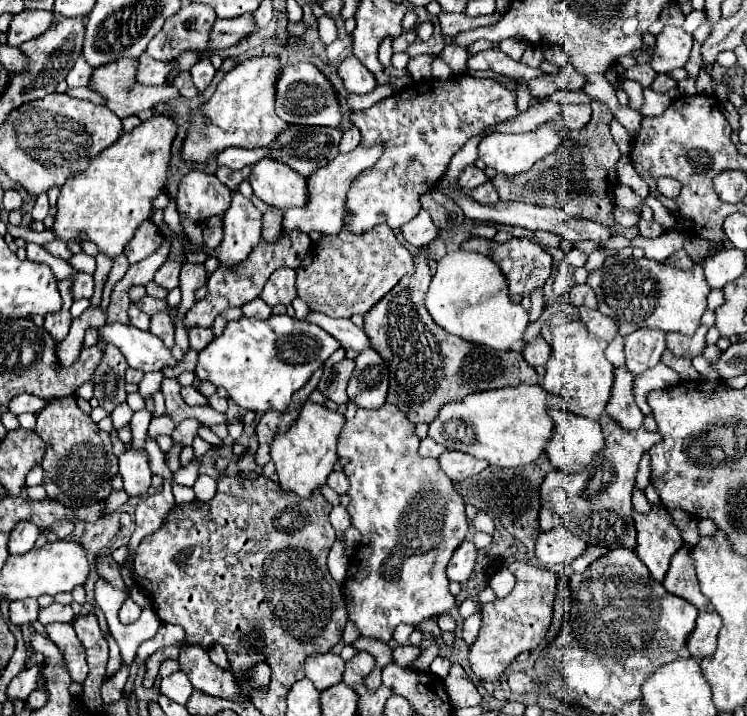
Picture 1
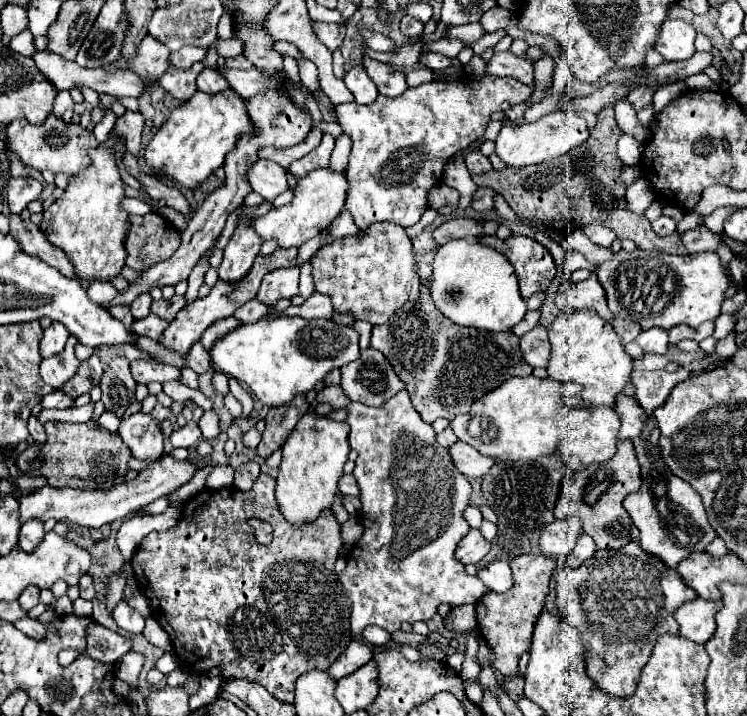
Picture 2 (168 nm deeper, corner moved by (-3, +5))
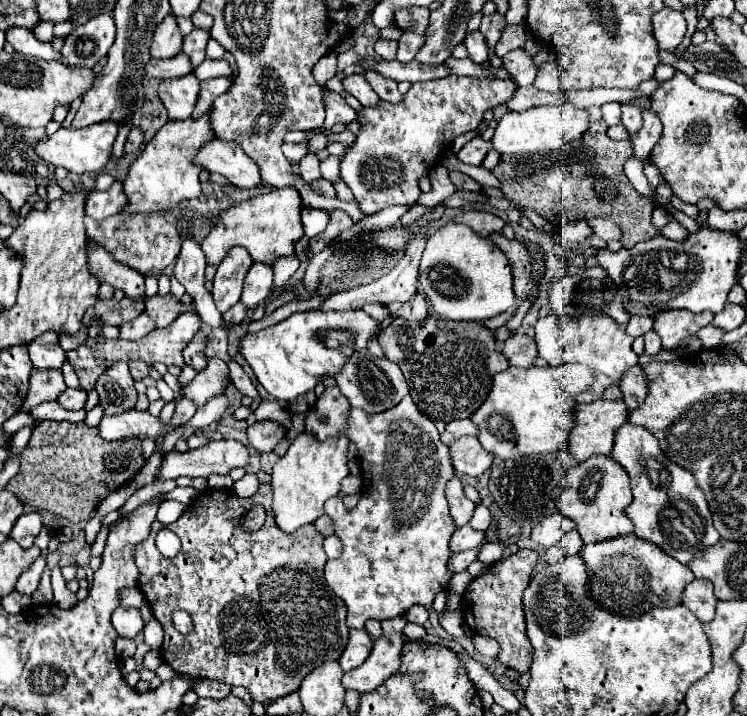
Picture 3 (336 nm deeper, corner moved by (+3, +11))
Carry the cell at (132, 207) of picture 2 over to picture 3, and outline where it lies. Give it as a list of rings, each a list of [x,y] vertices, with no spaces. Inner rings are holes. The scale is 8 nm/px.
[[[115,182],[105,192],[93,192],[93,194],[89,194],[87,216],[95,218],[95,220],[103,220],[107,216],[121,214],[127,206],[129,206],[129,200],[127,200],[127,194],[123,190],[123,184]]]

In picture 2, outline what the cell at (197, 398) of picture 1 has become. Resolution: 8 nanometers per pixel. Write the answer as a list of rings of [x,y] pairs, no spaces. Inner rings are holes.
[[[135,360],[135,362],[131,362],[131,374],[133,374],[135,382],[149,384],[153,380],[157,380],[157,382],[177,380],[181,372],[179,372],[179,368],[175,368],[171,364],[163,364],[163,362],[155,362],[155,360]]]

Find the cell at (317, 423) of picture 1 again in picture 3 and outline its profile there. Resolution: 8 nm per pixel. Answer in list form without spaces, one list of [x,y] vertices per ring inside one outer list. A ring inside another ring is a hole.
[[[309,432],[297,434],[291,442],[287,454],[277,460],[273,466],[273,514],[277,526],[291,534],[299,526],[315,522],[323,514],[323,504],[331,496],[337,496],[341,480],[349,474],[347,470],[347,446],[349,440],[345,434],[329,436],[327,440],[317,440]]]

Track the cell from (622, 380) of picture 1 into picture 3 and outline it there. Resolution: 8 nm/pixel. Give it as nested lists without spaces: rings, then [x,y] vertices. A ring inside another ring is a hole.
[[[629,420],[621,424],[615,430],[611,458],[619,460],[619,464],[627,470],[631,478],[633,502],[625,508],[625,516],[633,522],[637,538],[657,544],[663,552],[667,552],[681,564],[687,564],[697,550],[713,546],[721,538],[713,528],[705,496],[695,484],[693,476],[685,468],[673,464],[661,452],[655,436],[645,426],[631,424]],[[697,516],[707,518],[703,522],[703,518]]]

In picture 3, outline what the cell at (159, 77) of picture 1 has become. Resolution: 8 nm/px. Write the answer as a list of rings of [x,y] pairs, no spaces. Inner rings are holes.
[[[193,30],[189,36],[183,38],[183,54],[189,56],[189,62],[193,64],[193,68],[197,68],[203,58],[205,58],[205,46],[209,40],[209,32],[207,30]]]

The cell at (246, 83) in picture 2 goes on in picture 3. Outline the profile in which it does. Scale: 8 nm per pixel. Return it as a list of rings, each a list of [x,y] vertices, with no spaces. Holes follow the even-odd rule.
[[[205,58],[195,70],[195,76],[199,80],[207,80],[207,78],[219,78],[219,76],[227,76],[227,78],[233,78],[233,70],[231,66],[221,58],[221,60],[211,60],[211,58]]]

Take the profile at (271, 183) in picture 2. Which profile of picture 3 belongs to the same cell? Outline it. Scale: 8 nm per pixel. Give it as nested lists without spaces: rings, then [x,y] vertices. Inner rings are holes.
[[[215,138],[199,150],[195,162],[209,172],[223,174],[237,188],[255,188],[263,182],[259,166],[233,142]]]

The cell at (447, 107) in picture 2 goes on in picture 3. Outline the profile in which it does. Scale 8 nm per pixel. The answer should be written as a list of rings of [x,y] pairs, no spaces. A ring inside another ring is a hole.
[[[445,76],[441,80],[415,82],[401,102],[389,104],[381,100],[373,108],[363,108],[357,112],[357,122],[361,130],[355,136],[355,142],[349,144],[345,156],[341,158],[341,180],[351,188],[355,200],[359,202],[359,210],[365,216],[371,216],[387,206],[413,206],[421,196],[419,178],[427,176],[429,170],[437,164],[439,154],[443,154],[457,136],[475,130],[485,110],[491,110],[499,104],[505,104],[513,98],[517,84],[513,80],[487,80],[473,76]]]

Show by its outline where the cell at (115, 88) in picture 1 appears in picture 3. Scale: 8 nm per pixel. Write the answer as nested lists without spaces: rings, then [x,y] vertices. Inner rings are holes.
[[[173,14],[165,16],[165,20],[161,24],[157,24],[155,32],[153,32],[153,40],[149,46],[149,54],[151,58],[173,58],[181,52],[181,40],[183,34],[179,32]]]

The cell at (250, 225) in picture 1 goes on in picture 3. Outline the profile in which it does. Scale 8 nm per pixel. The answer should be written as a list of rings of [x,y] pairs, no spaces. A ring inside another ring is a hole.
[[[235,246],[227,252],[223,262],[217,266],[215,278],[213,278],[213,300],[219,308],[219,312],[227,312],[235,302],[241,298],[243,280],[247,276],[247,270],[251,268],[253,260],[249,252],[241,246]]]

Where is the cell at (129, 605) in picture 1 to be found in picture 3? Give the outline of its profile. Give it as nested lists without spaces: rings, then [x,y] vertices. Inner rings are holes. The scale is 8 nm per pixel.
[[[119,606],[113,610],[111,620],[113,620],[113,626],[121,638],[135,638],[135,634],[139,630],[143,630],[143,626],[145,626],[141,620],[141,612],[137,608]]]

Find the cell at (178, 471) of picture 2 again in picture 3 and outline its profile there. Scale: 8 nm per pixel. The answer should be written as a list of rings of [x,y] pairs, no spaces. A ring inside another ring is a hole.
[[[209,440],[197,450],[165,454],[155,480],[177,480],[179,476],[207,478],[211,474],[229,474],[231,468],[245,464],[247,448],[243,444],[237,440]]]

